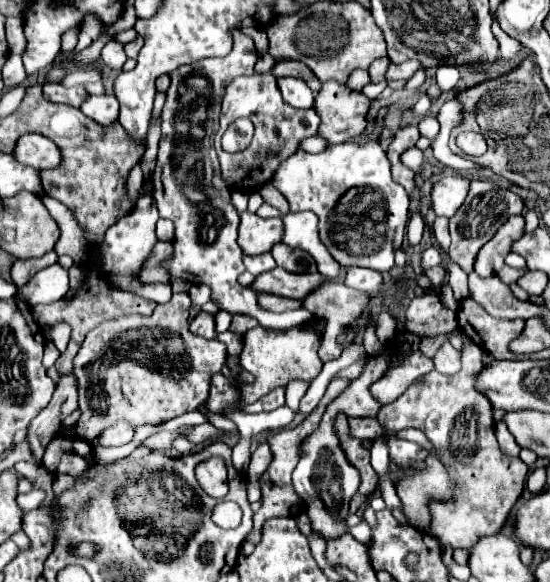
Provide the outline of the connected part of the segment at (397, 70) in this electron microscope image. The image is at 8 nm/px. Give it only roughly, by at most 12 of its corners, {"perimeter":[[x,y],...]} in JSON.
{"perimeter":[[404,61],[402,65],[390,65],[386,79],[410,79],[420,61]]}

